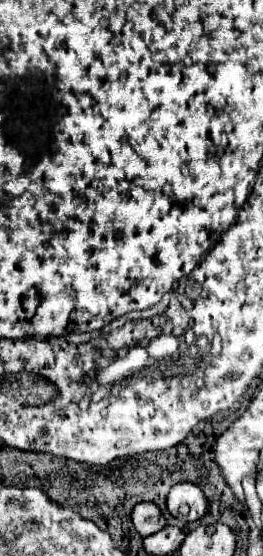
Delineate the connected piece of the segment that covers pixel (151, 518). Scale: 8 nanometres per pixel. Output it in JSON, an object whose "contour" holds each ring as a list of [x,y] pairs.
{"contour":[[[138,503],[132,511],[132,523],[136,527],[136,531],[142,535],[142,537],[148,537],[156,531],[160,531],[160,509],[154,505],[154,503]]]}

